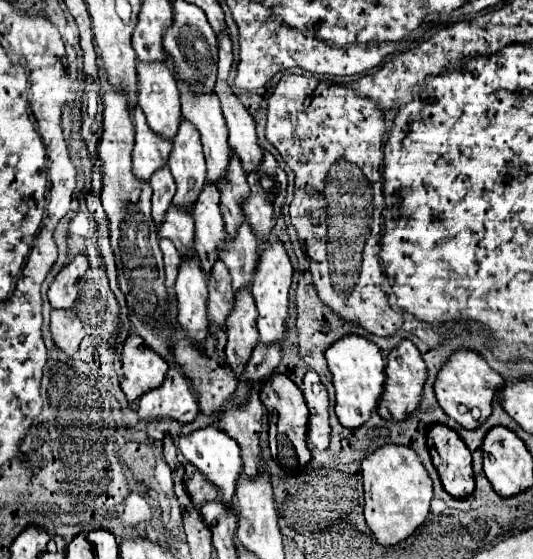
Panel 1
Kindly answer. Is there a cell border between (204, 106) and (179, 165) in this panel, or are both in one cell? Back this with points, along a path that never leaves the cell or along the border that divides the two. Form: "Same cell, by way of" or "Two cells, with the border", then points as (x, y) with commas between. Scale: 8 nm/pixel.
Two cells, with the border (183, 119), (189, 120), (194, 126), (196, 126), (197, 131), (201, 134), (201, 143), (203, 146), (207, 166), (207, 183)

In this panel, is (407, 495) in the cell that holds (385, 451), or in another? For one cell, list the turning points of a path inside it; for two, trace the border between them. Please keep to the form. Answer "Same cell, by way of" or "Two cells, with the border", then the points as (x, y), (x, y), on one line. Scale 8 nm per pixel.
Same cell, by way of (390, 475)

